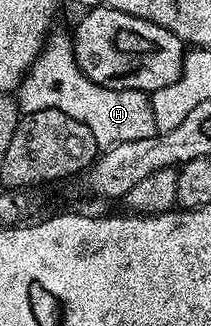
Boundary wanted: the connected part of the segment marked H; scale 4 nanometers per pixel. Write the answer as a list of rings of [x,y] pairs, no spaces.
[[[67,31],[55,32],[45,39],[44,47],[20,81],[18,103],[21,113],[51,108],[62,110],[62,114],[70,114],[70,118],[82,122],[82,126],[86,126],[86,130],[94,134],[94,142],[101,149],[157,135],[149,93],[136,89],[112,89],[109,85],[98,85],[91,81],[86,74],[82,74],[78,66],[71,35]]]

